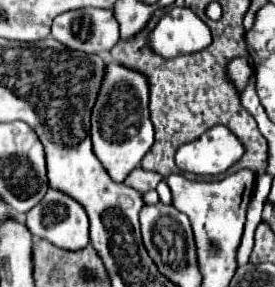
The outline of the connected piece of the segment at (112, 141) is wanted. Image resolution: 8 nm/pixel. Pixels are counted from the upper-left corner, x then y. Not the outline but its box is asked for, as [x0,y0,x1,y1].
[90,62,154,182]

